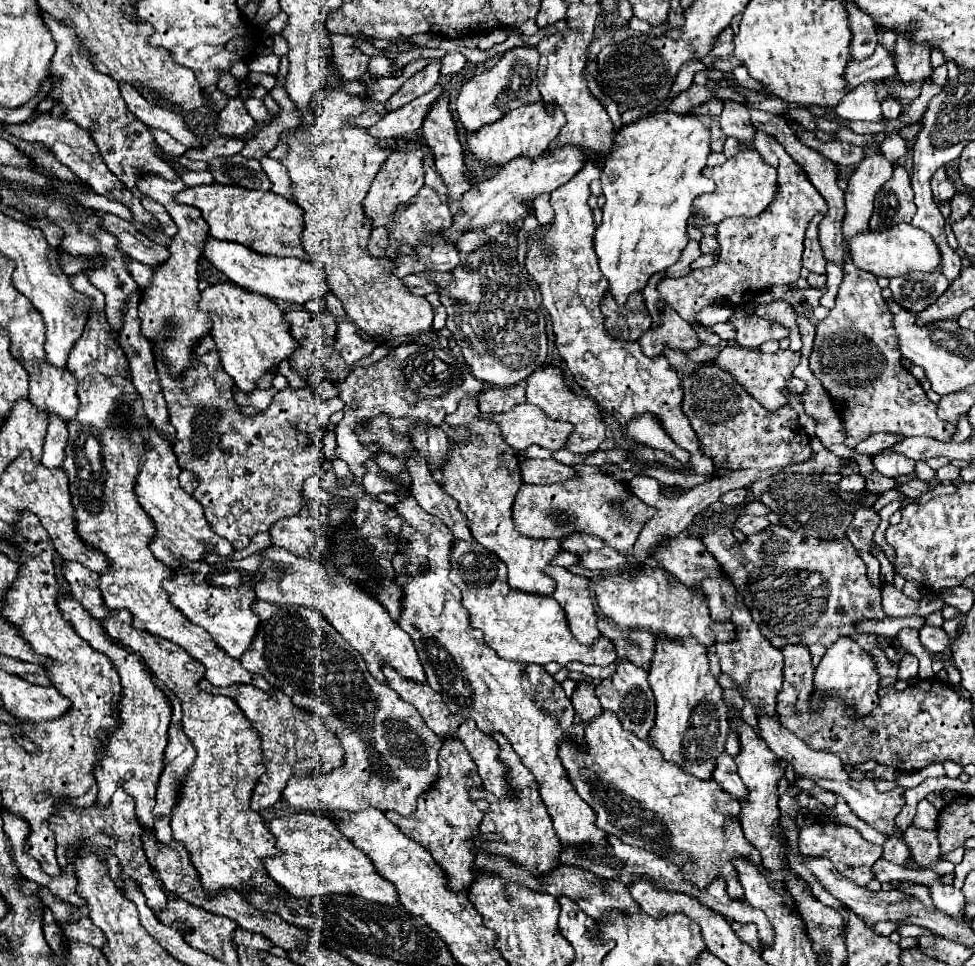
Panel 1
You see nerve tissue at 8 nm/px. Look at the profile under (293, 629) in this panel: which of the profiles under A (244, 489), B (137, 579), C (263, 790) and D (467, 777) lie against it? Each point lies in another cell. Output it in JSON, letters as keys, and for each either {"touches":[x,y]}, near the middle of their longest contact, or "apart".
{"A":"apart","B":{"touches":[256,674]},"C":{"touches":[323,723]},"D":{"touches":[425,790]}}

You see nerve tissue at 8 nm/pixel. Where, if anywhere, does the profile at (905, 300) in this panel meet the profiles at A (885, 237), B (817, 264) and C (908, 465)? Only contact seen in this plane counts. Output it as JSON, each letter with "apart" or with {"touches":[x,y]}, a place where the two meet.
{"A":{"touches":[914,271]},"B":"apart","C":"apart"}

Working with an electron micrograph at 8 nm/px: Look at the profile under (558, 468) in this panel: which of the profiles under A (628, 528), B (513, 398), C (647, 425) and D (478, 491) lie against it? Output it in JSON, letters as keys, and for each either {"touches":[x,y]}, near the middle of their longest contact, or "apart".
{"A":{"touches":[553,482]},"B":"apart","C":"apart","D":{"touches":[520,473]}}

